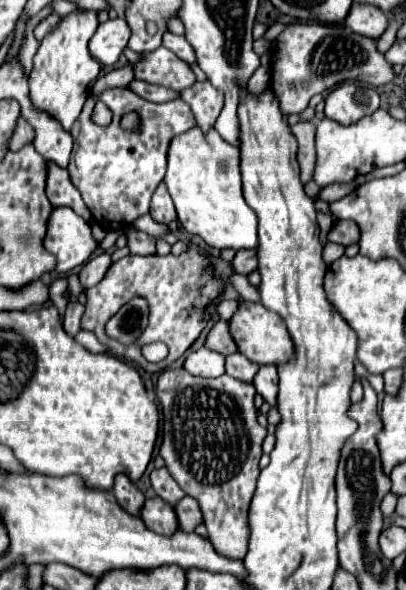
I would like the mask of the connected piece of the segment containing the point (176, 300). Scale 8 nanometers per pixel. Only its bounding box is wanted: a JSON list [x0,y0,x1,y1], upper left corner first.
[82,249,222,371]

